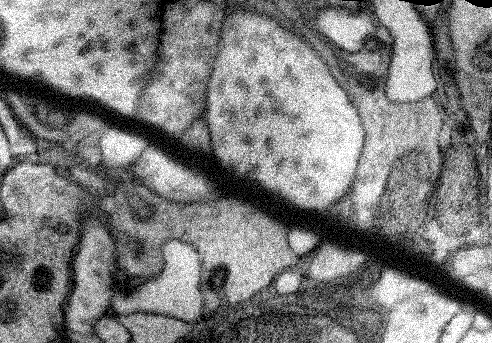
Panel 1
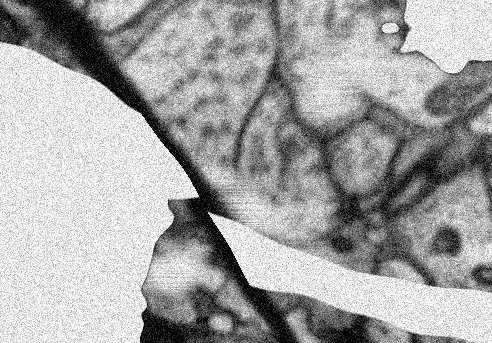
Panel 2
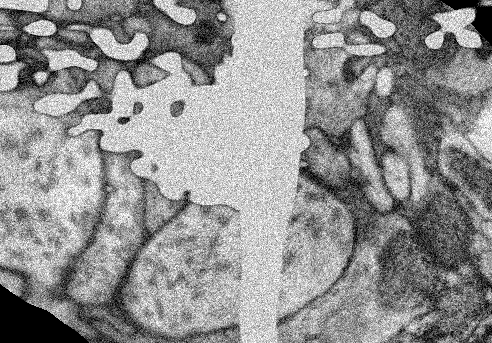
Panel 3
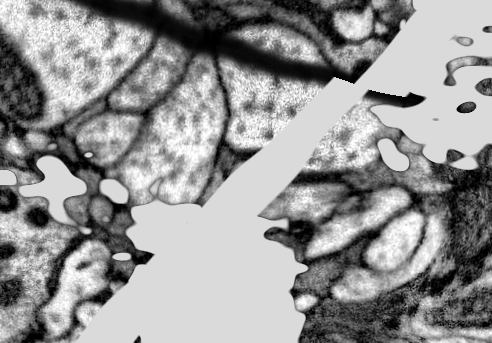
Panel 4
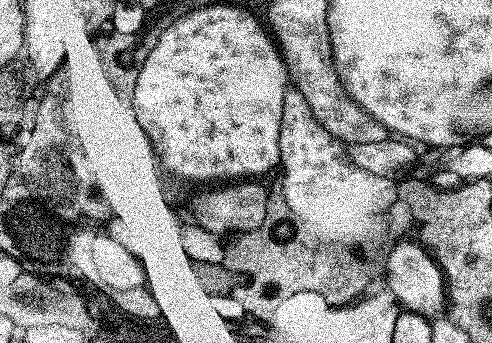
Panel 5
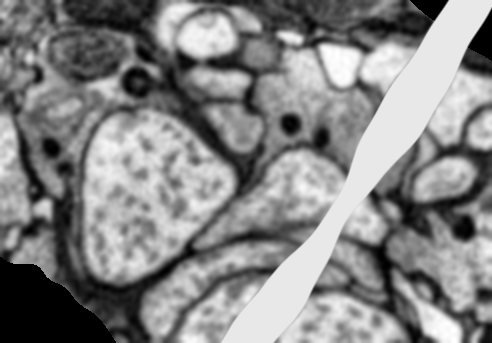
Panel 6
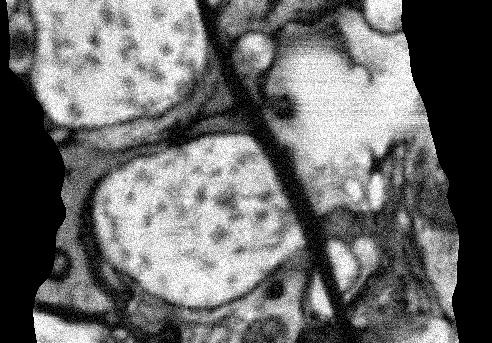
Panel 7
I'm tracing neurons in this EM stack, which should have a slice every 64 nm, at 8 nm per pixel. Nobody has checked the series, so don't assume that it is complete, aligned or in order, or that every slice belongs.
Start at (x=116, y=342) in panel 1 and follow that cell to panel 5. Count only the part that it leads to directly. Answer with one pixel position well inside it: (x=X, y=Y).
(x=411, y=333)

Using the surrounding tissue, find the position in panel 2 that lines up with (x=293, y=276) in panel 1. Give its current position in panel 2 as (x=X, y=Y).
(x=216, y=316)

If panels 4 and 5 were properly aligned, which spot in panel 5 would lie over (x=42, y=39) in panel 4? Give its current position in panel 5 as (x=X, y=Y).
(x=465, y=72)

